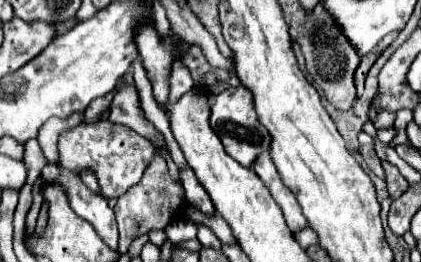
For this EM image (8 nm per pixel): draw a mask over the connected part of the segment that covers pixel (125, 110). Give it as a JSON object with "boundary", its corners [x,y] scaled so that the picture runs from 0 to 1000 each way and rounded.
{"boundary":[[[304,328],[304,336],[290,336],[266,397],[261,397],[261,450],[266,466],[280,466],[280,473],[299,473],[304,489],[333,504],[342,527],[361,534],[361,550],[375,565],[375,557],[394,557],[390,550],[390,527],[385,511],[361,481],[361,466],[352,466],[342,450],[342,427],[333,412],[333,389],[328,389],[328,359],[323,359],[323,336],[318,328]]]}

